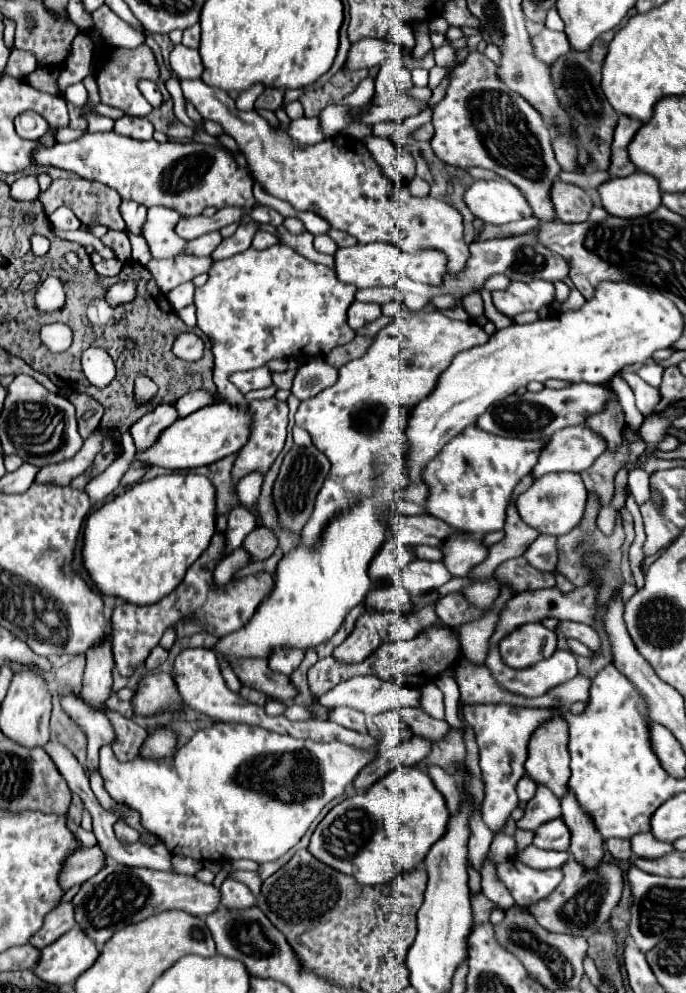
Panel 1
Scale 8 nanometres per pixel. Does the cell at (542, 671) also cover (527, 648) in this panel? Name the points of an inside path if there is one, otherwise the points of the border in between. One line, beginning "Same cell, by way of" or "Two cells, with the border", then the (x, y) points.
Two cells, with the border (498, 645), (501, 658), (505, 661), (505, 664), (516, 669), (528, 668), (545, 658), (550, 658), (557, 649)

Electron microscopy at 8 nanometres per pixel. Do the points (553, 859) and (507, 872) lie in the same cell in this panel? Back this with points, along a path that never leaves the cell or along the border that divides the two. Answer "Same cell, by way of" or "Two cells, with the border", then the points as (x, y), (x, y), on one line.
Two cells, with the border (516, 859), (522, 860), (523, 864), (527, 864), (527, 866), (531, 866), (531, 868), (536, 868), (539, 870), (562, 869)

